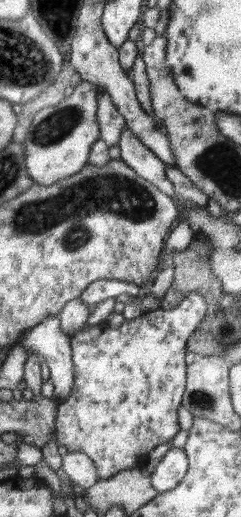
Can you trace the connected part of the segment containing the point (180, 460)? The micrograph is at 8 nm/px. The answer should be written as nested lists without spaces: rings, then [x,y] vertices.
[[[170,447],[154,472],[151,473],[152,486],[160,494],[166,493],[182,481],[188,471],[188,466],[188,458],[184,449]]]

